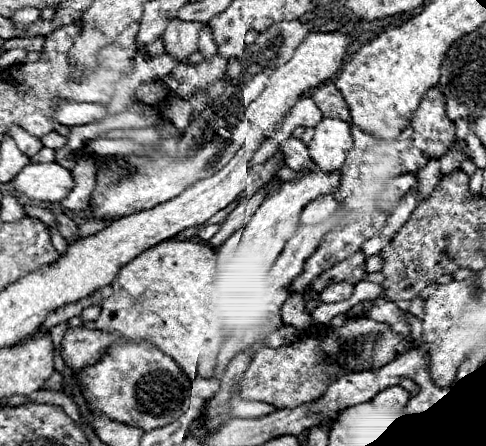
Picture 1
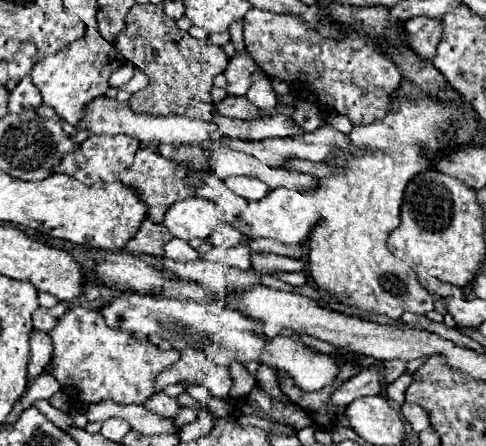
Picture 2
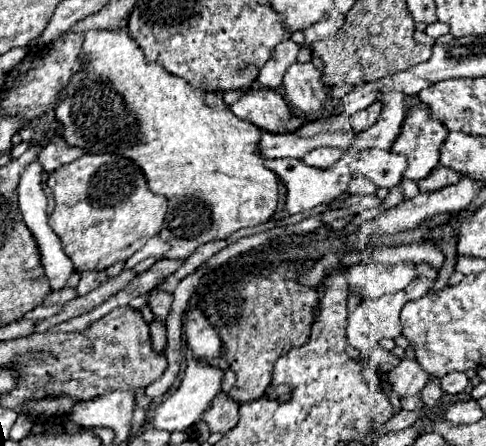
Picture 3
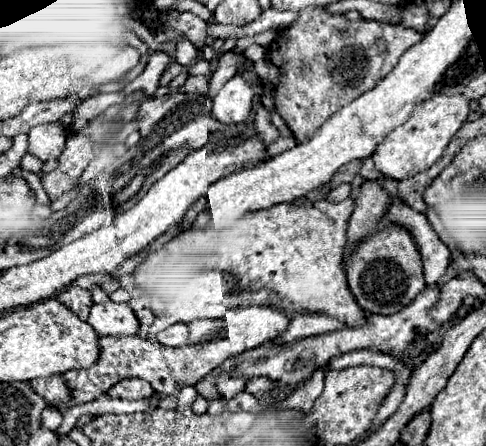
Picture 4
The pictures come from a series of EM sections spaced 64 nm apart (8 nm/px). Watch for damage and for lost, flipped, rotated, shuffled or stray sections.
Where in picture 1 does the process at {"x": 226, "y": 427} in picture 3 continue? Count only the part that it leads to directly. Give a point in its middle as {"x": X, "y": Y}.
{"x": 27, "y": 144}

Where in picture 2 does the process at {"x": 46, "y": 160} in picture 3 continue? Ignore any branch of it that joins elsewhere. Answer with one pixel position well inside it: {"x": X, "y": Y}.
{"x": 474, "y": 166}

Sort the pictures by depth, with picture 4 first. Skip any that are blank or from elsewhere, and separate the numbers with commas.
4, 1, 2, 3

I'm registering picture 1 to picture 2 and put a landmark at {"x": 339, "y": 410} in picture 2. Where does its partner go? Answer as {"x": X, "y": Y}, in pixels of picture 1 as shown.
{"x": 69, "y": 171}

